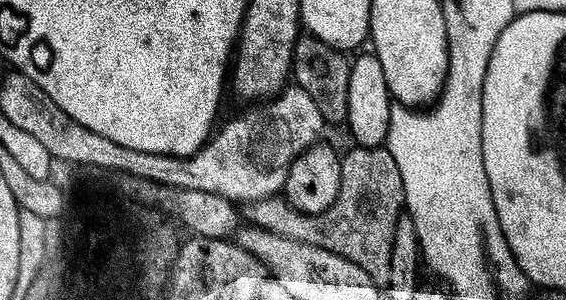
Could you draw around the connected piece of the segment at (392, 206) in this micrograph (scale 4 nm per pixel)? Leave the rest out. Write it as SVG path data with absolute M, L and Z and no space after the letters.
M357 146L341 159L341 187L337 198L322 214L301 214L284 197L261 198L248 203L248 221L279 237L303 241L329 249L347 260L354 261L374 280L389 277L389 261L395 236L395 224L402 217L405 189L399 176L399 164L384 146Z

